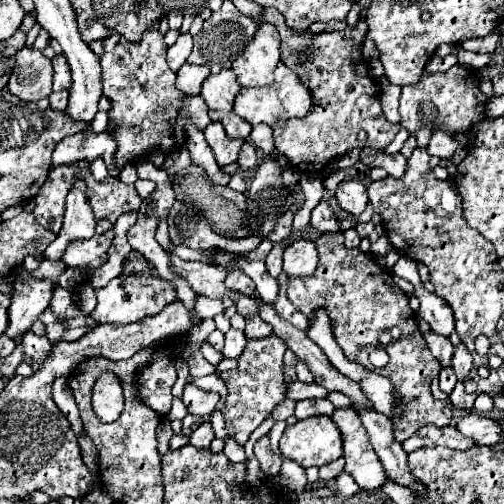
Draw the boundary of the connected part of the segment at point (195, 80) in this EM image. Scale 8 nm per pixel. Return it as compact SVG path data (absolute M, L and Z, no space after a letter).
M183 64L177 72L177 88L185 96L197 96L201 92L201 84L207 76L209 76L209 66Z

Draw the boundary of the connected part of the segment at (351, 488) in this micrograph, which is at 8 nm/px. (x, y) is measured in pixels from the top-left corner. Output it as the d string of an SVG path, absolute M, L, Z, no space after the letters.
M344 471L335 479L335 487L344 497L349 497L359 491L359 486L353 477Z

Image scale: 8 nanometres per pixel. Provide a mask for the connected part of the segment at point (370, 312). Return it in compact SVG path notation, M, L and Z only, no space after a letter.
M325 232L325 234L321 234L315 240L315 246L317 246L317 252L319 252L319 266L307 278L305 276L293 276L289 280L289 290L287 290L289 300L297 310L307 316L309 324L312 323L315 310L317 308L325 308L327 310L327 316L329 316L329 320L333 324L335 340L339 342L341 350L345 352L345 356L349 360L359 362L359 364L365 364L365 366L371 366L369 352L375 350L375 348L387 350L387 354L389 354L391 360L389 360L389 364L385 368L379 368L377 372L383 374L383 376L387 376L387 378L391 378L393 384L395 384L395 390L403 396L403 414L393 416L395 440L397 442L407 440L419 428L423 428L427 424L449 426L451 424L451 416L453 416L451 404L449 402L443 402L443 400L435 400L431 396L431 390L429 390L429 384L439 374L441 364L435 360L435 356L431 356L431 352L429 352L429 348L425 344L425 338L419 332L417 316L415 316L415 312L409 306L407 294L393 282L391 274L385 268L381 268L369 254L363 254L359 248L353 248L353 250L345 248L343 234L341 232L335 232L335 234Z

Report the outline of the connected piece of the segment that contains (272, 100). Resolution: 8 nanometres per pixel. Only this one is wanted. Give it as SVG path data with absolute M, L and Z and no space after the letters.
M279 62L275 80L269 86L263 88L241 88L241 92L235 98L235 114L239 114L243 120L249 124L275 124L277 120L287 120L287 118L303 118L309 114L313 102L311 102L311 92L299 82L297 74L289 70L285 64Z

